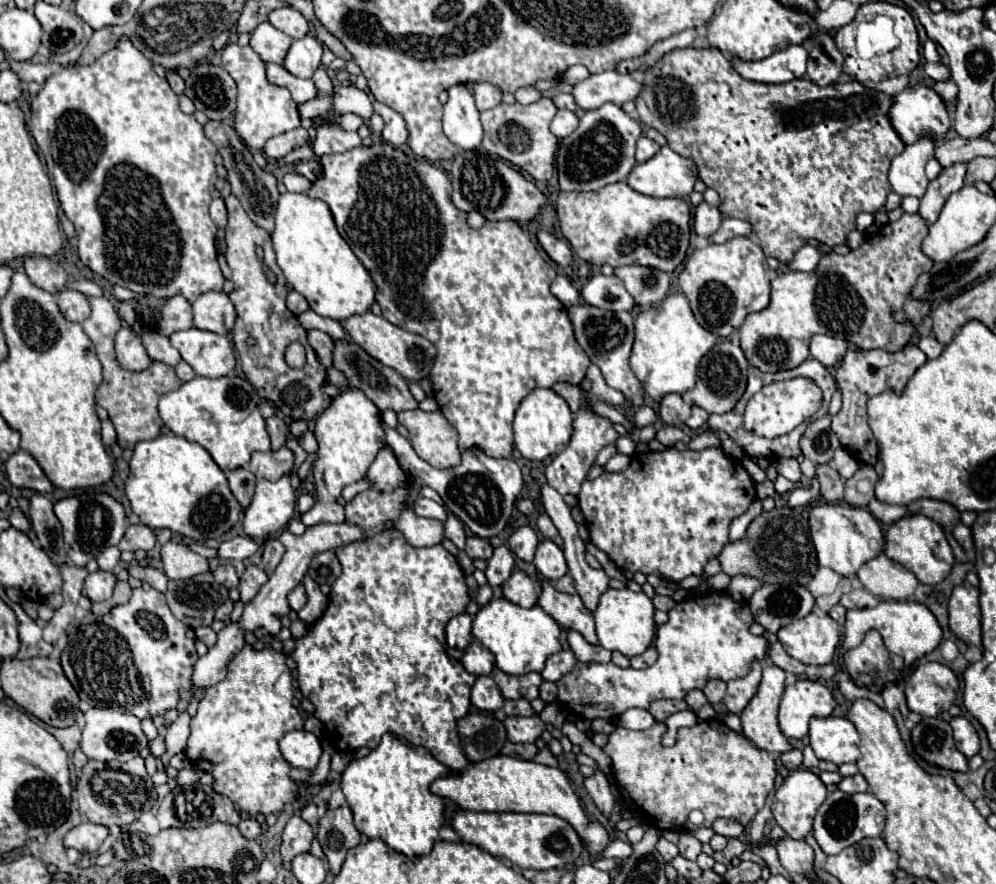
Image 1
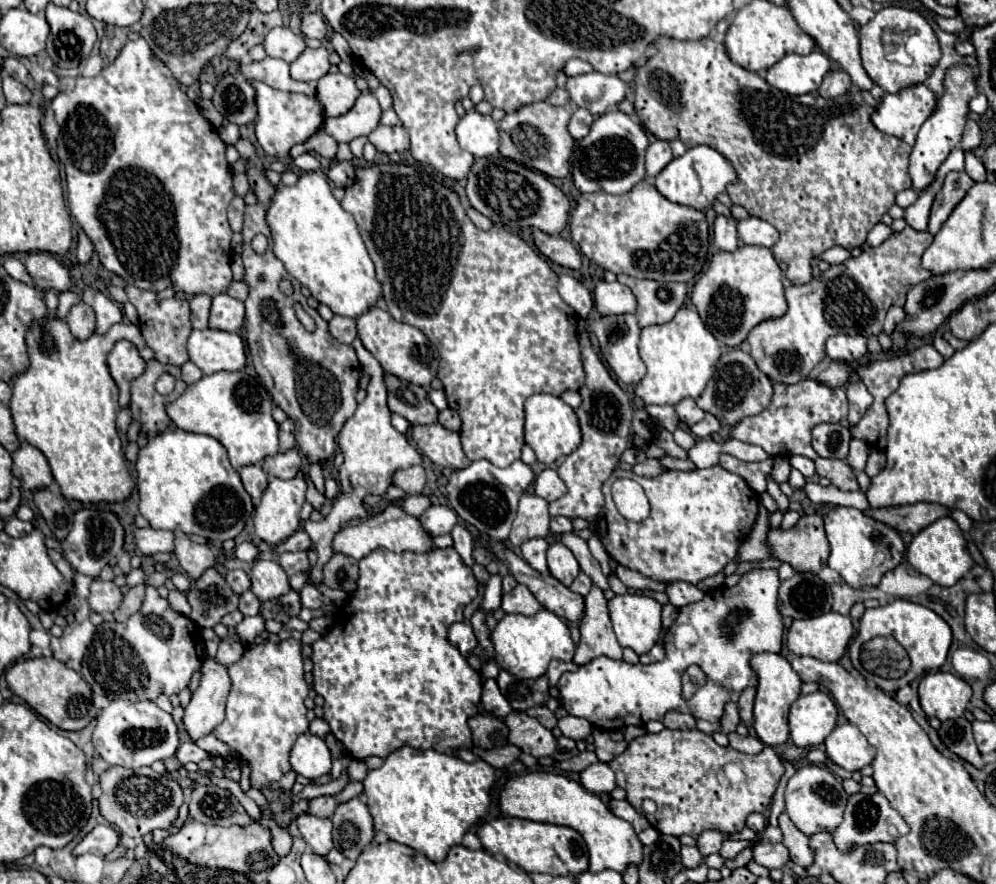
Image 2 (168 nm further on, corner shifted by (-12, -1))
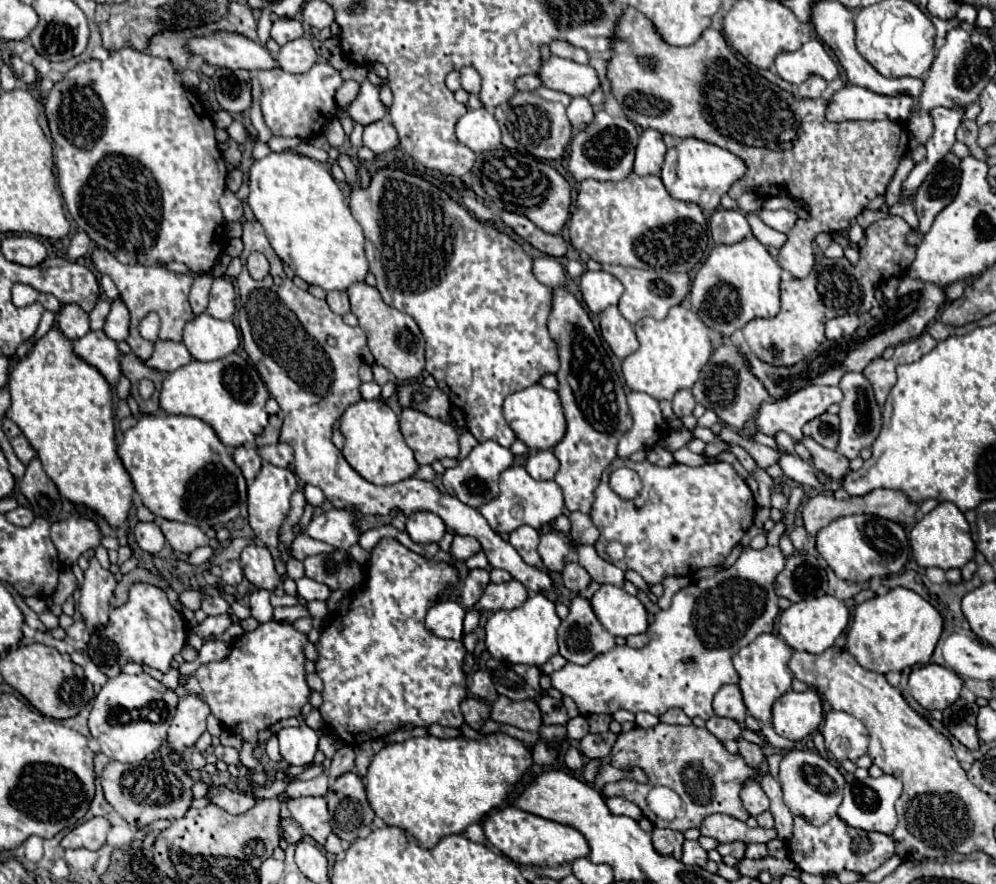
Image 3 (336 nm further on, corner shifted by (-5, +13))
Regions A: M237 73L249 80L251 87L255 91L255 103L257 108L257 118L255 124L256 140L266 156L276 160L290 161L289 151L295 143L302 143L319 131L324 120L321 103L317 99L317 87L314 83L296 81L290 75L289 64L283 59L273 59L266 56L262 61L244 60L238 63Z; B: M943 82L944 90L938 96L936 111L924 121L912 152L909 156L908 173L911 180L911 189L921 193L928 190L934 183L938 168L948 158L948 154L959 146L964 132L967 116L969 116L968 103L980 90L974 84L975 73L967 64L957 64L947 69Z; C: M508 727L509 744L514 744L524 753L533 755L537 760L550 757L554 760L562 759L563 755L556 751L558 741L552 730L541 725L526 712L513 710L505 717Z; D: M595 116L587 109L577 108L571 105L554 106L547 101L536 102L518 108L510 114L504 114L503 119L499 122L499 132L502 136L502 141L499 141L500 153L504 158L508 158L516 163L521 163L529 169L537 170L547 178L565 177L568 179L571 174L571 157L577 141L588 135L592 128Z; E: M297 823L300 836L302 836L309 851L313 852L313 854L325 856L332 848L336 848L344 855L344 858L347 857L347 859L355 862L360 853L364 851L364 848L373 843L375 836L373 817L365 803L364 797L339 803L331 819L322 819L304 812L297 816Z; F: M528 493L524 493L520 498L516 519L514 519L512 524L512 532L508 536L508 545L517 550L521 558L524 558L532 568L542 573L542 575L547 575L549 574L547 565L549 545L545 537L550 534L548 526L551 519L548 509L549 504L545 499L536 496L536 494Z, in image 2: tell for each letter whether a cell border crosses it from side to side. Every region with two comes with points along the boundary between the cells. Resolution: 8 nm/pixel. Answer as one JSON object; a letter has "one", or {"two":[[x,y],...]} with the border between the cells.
{"A":{"two":[[248,79],[258,79],[280,90],[302,92],[310,97],[315,97]]},"B":"one","C":"one","D":{"two":[[575,107],[566,127],[576,142]]},"E":{"two":[[331,819],[331,833],[333,847]]},"F":{"two":[[544,538],[541,536],[528,538],[517,550]]}}

